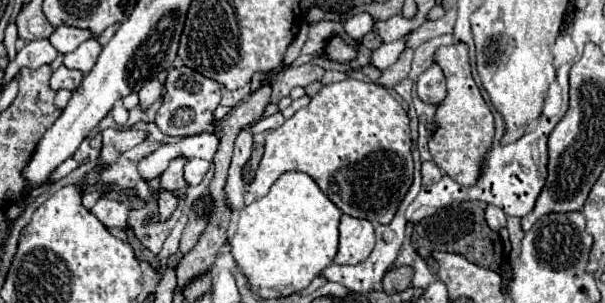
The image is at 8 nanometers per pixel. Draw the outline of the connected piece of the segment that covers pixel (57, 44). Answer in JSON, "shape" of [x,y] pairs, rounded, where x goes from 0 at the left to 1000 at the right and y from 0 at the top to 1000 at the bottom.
{"shape":[[[96,86],[79,132],[99,178],[112,178],[112,172],[122,172],[145,125],[152,125],[145,99],[132,99],[119,86]]]}

